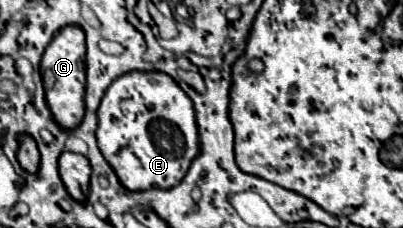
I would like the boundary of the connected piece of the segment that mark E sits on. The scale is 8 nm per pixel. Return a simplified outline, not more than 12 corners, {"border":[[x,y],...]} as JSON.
{"border":[[163,71],[107,87],[99,149],[129,191],[197,157],[193,101]]}

